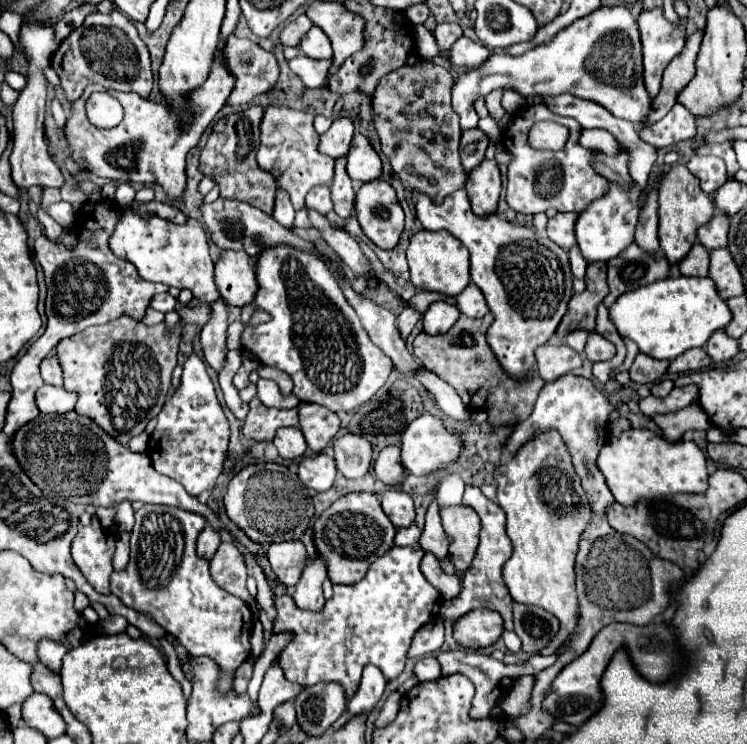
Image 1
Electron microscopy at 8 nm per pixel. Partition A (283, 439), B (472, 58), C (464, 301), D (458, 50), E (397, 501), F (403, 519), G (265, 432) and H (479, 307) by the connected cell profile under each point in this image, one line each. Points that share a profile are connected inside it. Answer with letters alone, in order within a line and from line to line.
A
B D
C H
E F
G

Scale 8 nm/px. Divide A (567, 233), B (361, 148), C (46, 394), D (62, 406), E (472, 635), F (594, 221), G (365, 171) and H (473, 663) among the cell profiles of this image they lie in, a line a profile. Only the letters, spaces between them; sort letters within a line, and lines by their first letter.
A
B G
C D
E
F
H

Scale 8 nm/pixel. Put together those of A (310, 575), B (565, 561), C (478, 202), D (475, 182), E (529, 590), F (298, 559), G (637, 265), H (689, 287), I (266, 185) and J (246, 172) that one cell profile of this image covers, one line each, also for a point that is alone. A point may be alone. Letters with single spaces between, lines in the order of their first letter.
A
B E
C D
F
G
H
I J

